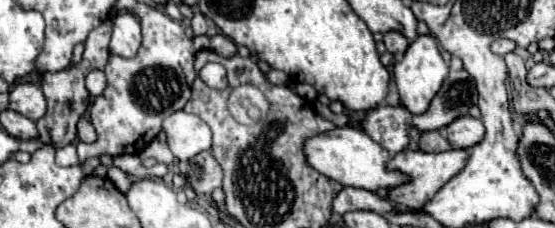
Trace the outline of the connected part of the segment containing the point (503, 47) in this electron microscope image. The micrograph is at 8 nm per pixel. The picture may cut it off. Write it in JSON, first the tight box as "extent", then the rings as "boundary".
{"extent":[491,38,515,56],"boundary":[[[499,38],[499,40],[495,40],[495,44],[491,44],[491,50],[495,52],[495,54],[499,54],[499,56],[503,56],[503,54],[507,54],[507,52],[513,52],[515,50],[515,42],[513,40],[507,40],[507,38]]]}

